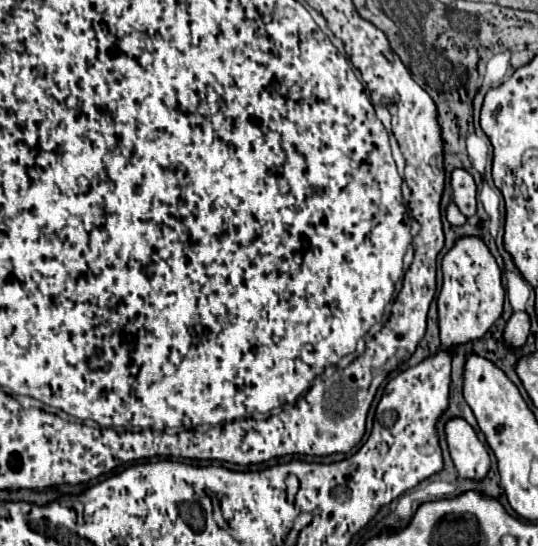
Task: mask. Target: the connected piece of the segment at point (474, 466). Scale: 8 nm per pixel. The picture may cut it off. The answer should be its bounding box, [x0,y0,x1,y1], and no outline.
[446,419,490,481]

